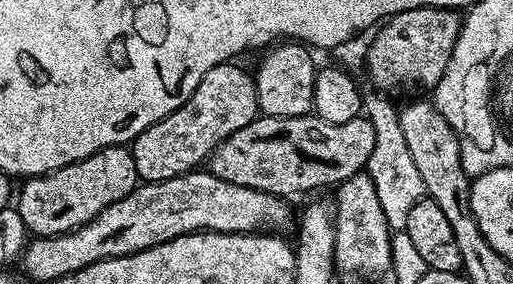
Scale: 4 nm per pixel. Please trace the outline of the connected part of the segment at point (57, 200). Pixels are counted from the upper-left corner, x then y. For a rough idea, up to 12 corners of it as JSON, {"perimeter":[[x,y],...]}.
{"perimeter":[[104,148],[21,188],[34,237],[81,228],[139,183]]}

